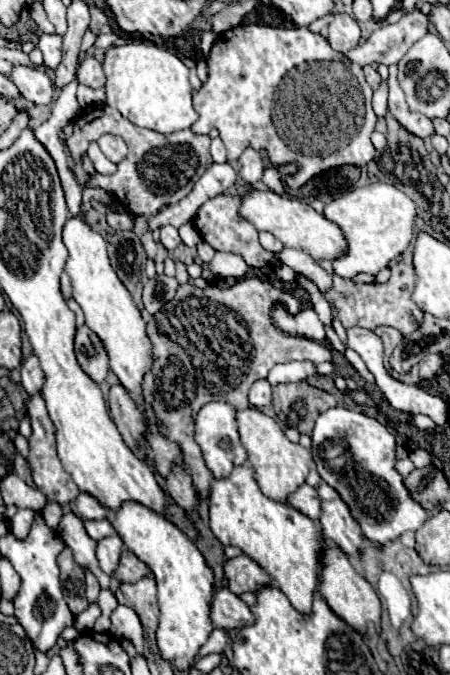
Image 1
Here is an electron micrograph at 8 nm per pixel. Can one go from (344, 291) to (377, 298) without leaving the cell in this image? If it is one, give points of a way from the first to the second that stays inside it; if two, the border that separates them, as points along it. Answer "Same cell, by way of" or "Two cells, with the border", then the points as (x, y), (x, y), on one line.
Same cell, by way of (360, 297)

